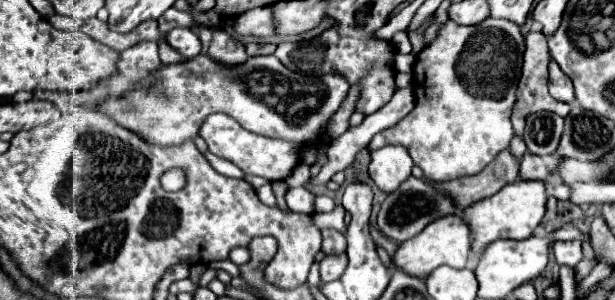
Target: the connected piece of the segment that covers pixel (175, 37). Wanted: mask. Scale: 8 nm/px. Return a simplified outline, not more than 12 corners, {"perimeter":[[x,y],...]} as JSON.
{"perimeter":[[174,28],[166,40],[184,58],[198,56],[200,38],[190,28]]}

